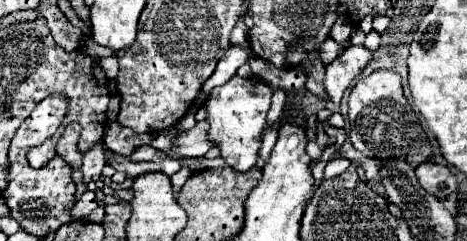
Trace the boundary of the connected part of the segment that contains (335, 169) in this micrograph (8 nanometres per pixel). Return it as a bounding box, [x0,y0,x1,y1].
[324,157,350,179]

